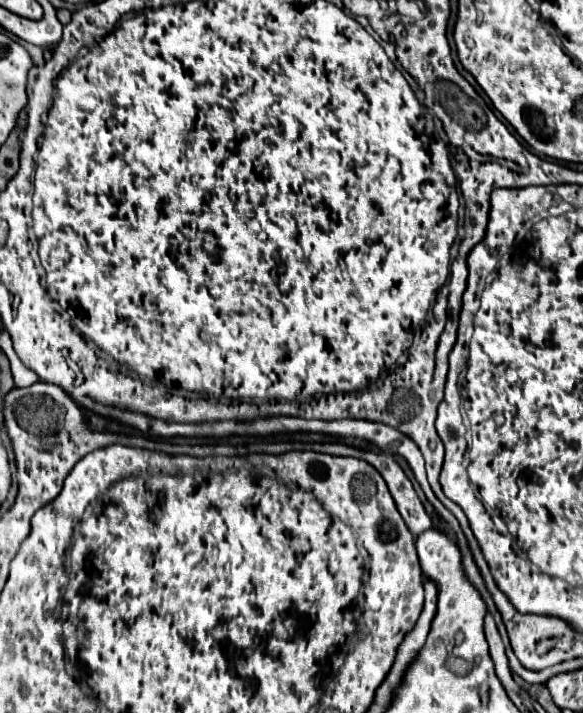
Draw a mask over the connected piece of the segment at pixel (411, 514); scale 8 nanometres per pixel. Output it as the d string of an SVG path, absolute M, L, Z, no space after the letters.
M301 443L301 449L311 449L311 451L319 451L319 453L329 453L329 455L345 455L345 457L357 457L357 459L363 459L367 463L371 463L379 473L381 477L385 479L387 487L389 487L389 493L401 513L401 517L405 519L407 527L411 533L423 533L425 529L431 529L431 517L425 513L411 481L405 477L403 469L393 461L393 457L389 453L383 453L383 451L363 451L363 449L357 449L357 447L351 447L351 445L345 445L345 443Z

